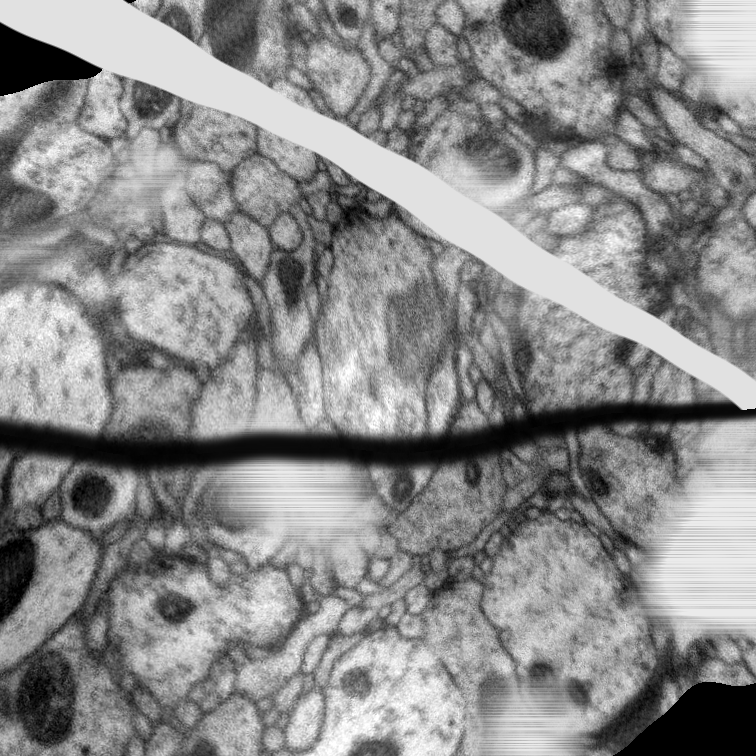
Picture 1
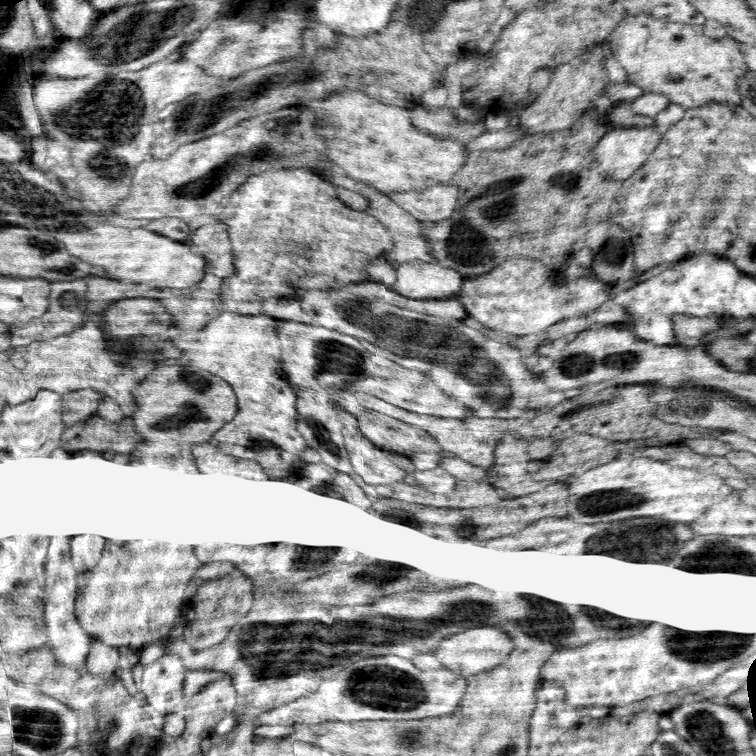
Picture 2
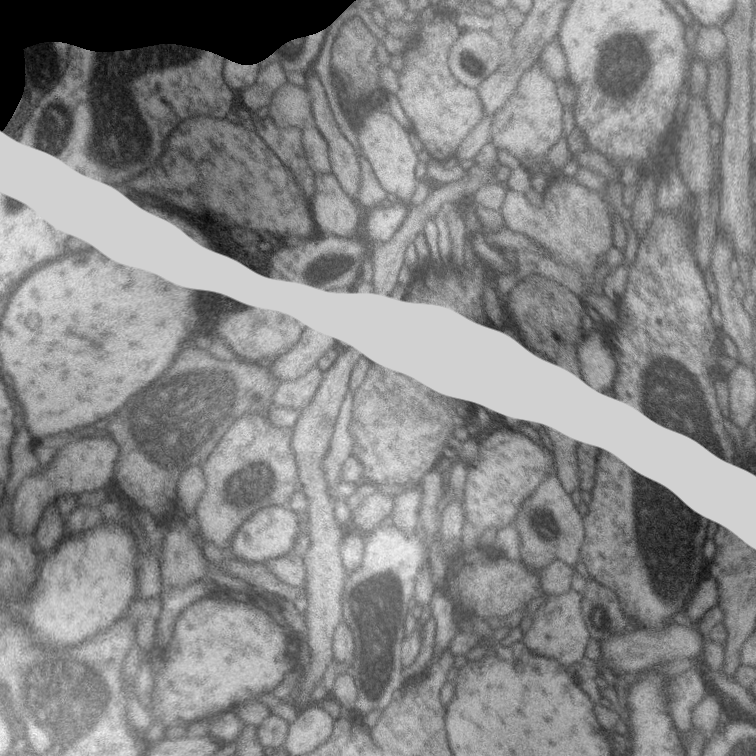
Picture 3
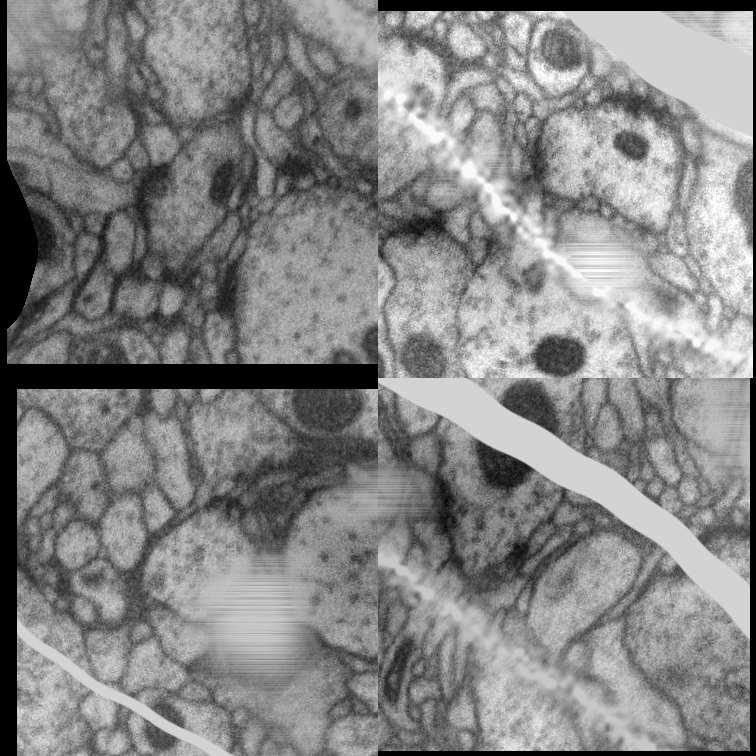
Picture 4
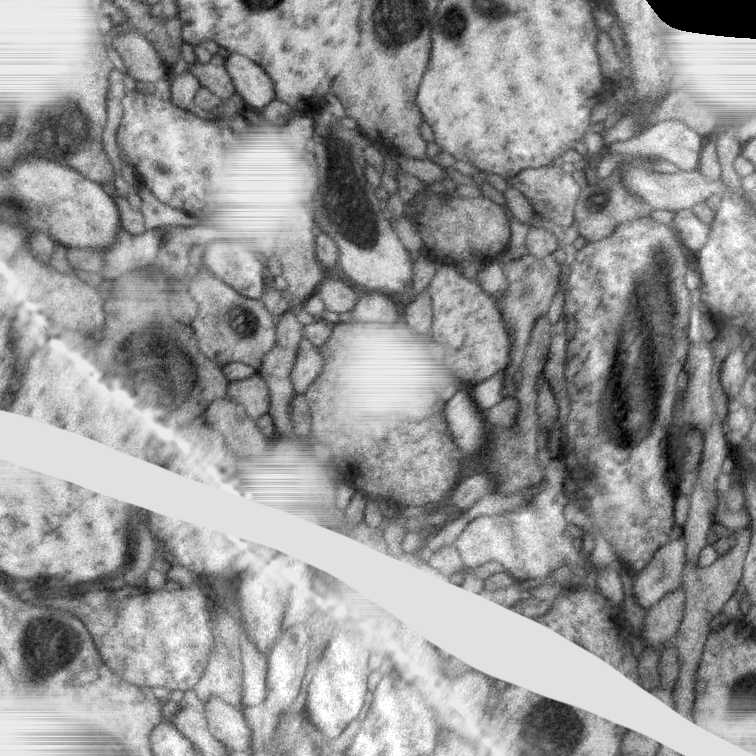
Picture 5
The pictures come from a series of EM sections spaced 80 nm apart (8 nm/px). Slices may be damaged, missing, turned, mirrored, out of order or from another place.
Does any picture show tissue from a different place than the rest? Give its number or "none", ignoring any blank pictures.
2

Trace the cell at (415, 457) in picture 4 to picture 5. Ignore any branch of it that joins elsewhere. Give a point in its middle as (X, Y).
(639, 742)

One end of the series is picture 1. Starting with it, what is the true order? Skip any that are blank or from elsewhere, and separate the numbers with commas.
1, 4, 5, 3

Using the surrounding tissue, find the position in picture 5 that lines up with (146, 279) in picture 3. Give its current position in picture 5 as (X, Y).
(95, 562)

